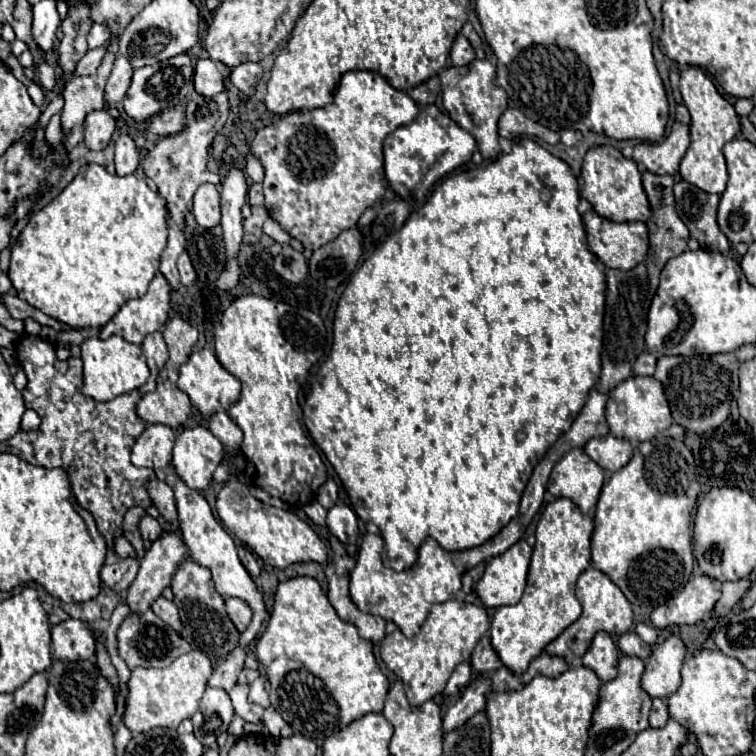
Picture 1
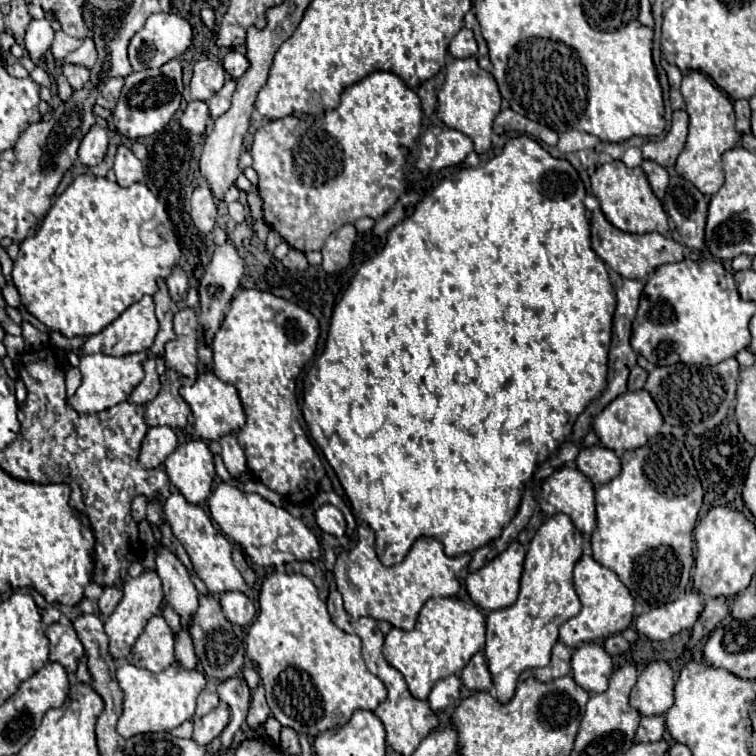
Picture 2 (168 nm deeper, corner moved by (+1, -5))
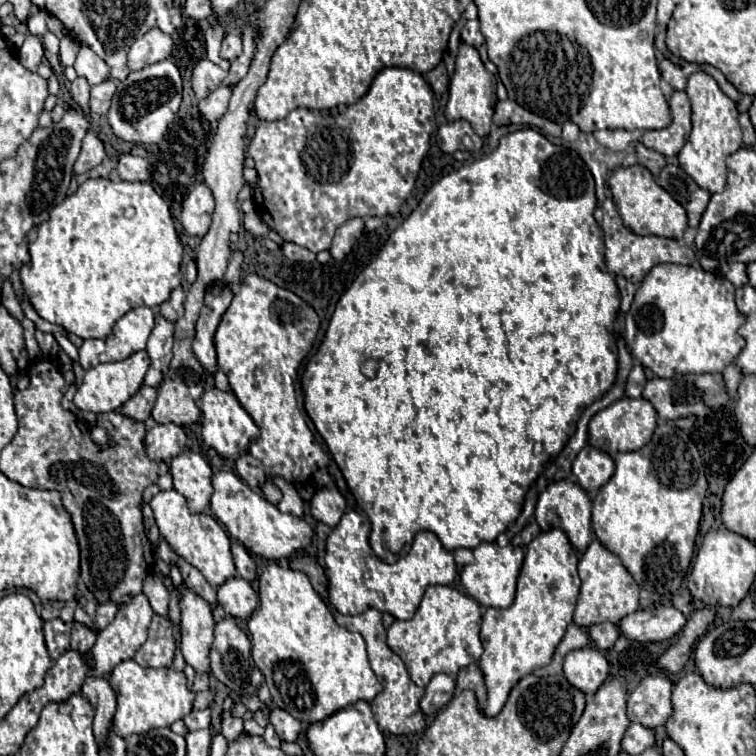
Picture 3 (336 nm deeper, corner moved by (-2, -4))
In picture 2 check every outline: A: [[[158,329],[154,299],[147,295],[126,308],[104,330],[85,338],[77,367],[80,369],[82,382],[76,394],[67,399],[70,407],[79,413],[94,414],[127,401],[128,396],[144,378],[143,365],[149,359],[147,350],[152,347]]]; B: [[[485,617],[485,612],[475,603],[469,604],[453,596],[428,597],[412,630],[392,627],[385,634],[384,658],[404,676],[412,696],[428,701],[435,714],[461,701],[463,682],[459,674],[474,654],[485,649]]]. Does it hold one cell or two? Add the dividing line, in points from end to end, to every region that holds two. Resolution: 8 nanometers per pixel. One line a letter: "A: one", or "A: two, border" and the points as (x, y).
A: two, border (146, 351), (135, 351), (124, 355), (107, 355), (103, 352), (80, 354)
B: two, border (458, 675), (453, 674), (442, 677), (431, 688), (426, 698), (427, 700)

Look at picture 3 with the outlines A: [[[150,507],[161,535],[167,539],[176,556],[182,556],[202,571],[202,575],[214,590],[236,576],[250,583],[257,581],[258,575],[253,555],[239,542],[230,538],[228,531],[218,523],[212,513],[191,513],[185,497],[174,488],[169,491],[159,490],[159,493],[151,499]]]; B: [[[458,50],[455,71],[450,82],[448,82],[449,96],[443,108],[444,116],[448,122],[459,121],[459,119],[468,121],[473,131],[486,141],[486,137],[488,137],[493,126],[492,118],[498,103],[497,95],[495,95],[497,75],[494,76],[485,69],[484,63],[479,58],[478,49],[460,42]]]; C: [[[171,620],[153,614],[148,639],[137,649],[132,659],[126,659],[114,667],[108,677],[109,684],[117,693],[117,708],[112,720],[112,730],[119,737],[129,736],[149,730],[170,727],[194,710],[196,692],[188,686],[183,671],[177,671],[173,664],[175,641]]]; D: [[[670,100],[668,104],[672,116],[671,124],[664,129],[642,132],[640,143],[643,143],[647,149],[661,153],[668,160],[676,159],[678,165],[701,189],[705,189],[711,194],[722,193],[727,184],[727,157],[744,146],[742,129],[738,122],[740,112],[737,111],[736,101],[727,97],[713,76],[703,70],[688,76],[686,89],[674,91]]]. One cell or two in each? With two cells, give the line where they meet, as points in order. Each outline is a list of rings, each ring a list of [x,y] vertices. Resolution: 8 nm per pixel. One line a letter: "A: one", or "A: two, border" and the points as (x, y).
A: two, border (233, 541), (229, 547), (238, 575)
B: one
C: two, border (132, 659), (146, 667), (171, 666)
D: two, border (683, 92), (687, 95), (690, 105), (691, 130), (683, 146), (674, 156), (675, 158)

